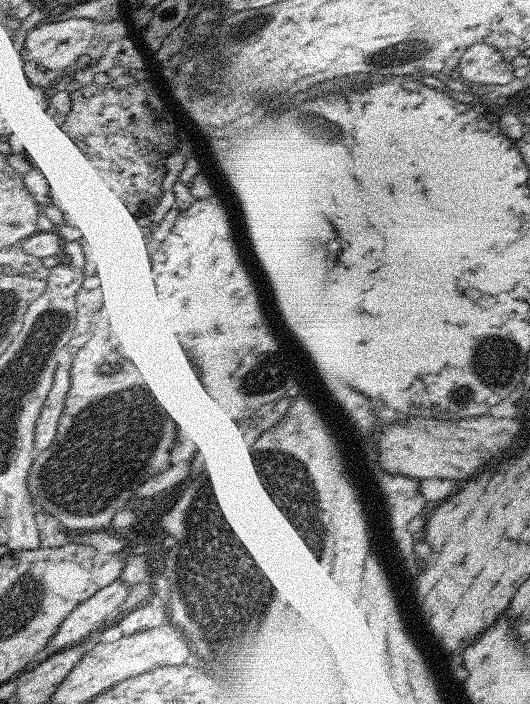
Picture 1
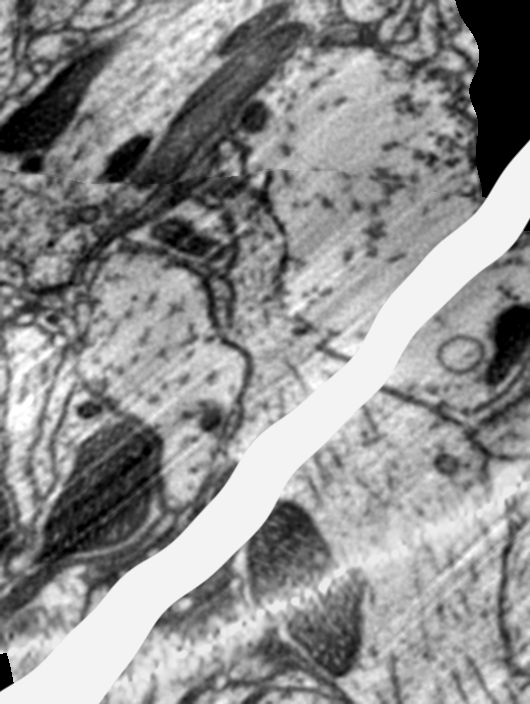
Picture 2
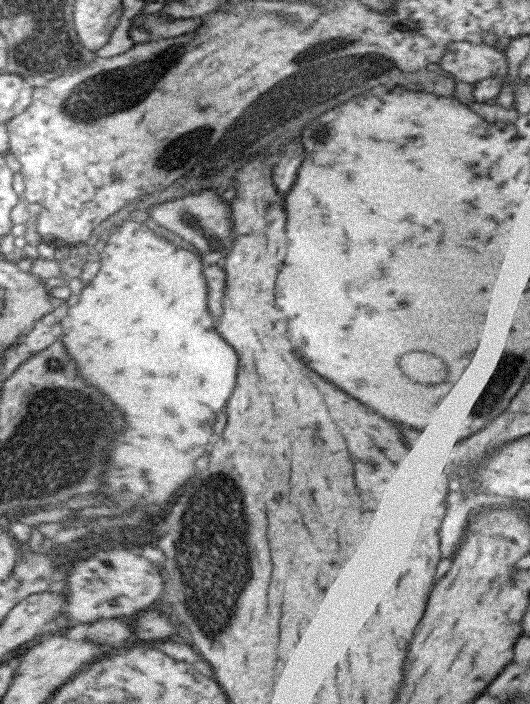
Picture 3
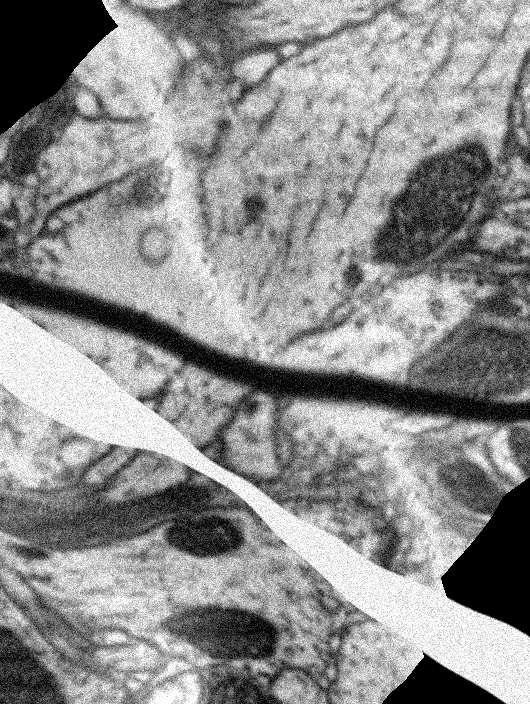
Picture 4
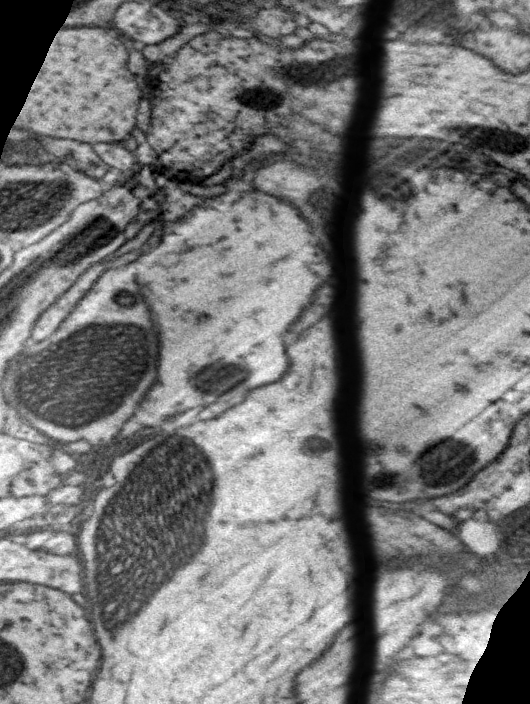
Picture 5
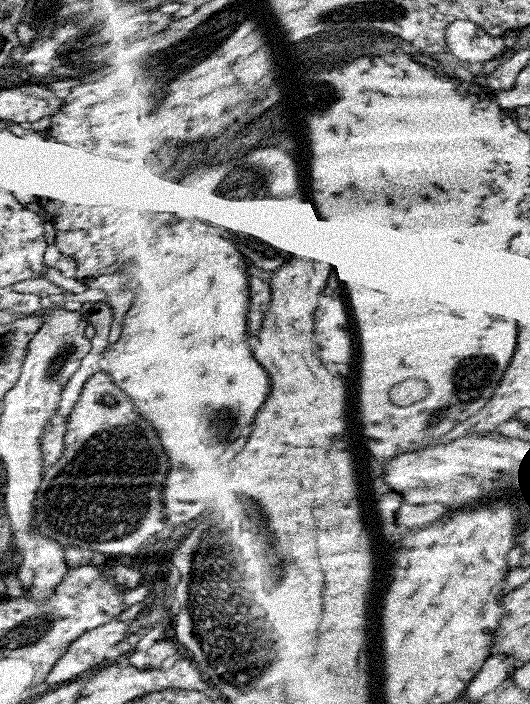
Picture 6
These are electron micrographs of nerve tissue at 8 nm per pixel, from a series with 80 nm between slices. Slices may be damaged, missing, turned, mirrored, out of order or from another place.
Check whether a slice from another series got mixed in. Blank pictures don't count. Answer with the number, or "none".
none

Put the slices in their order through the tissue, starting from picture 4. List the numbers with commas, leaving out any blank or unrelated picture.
4, 3, 2, 6, 5, 1

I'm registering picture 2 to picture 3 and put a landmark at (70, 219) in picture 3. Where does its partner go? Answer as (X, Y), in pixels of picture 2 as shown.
(50, 265)

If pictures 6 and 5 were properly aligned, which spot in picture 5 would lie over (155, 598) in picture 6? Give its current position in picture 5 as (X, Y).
(76, 495)

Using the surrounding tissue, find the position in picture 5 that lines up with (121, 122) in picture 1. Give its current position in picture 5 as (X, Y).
(219, 84)

